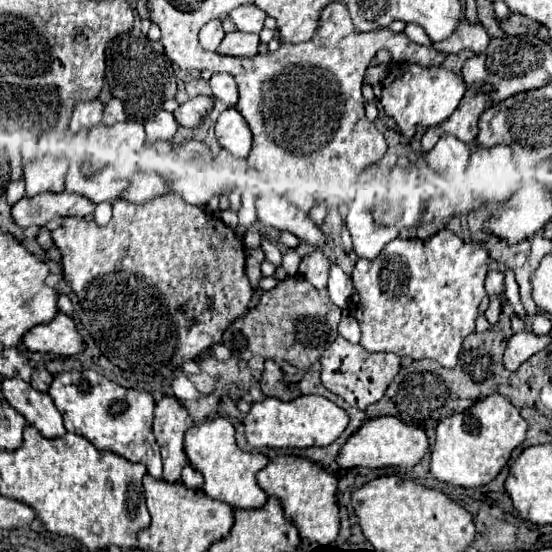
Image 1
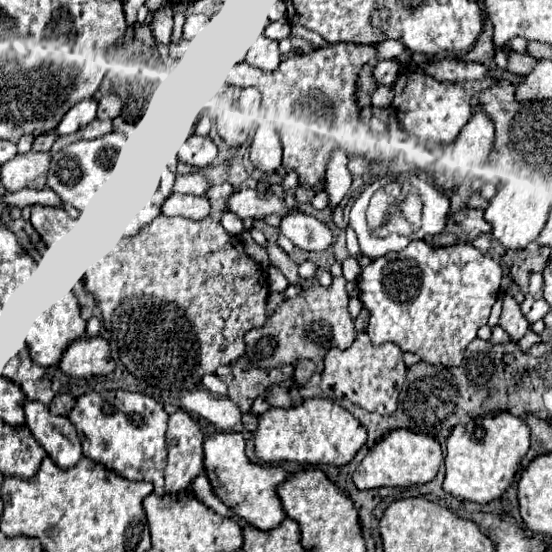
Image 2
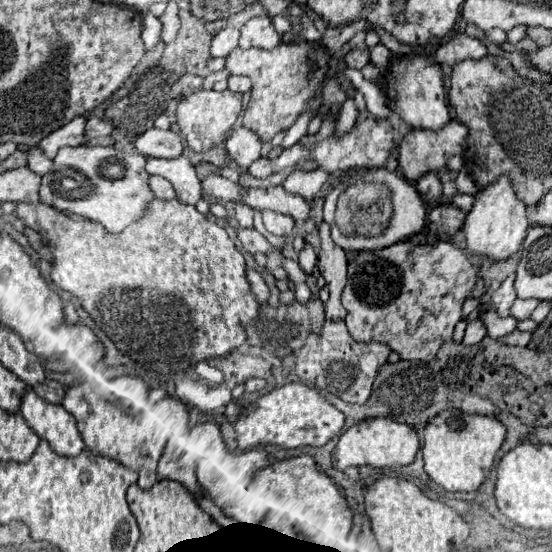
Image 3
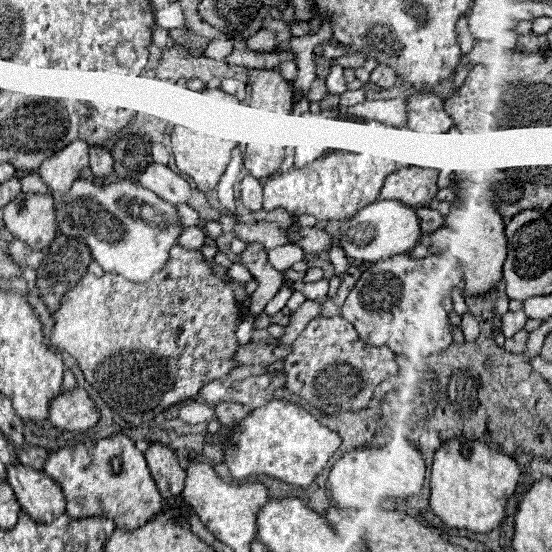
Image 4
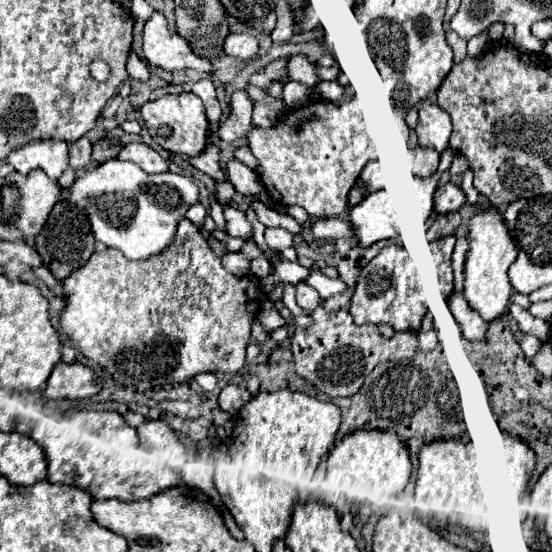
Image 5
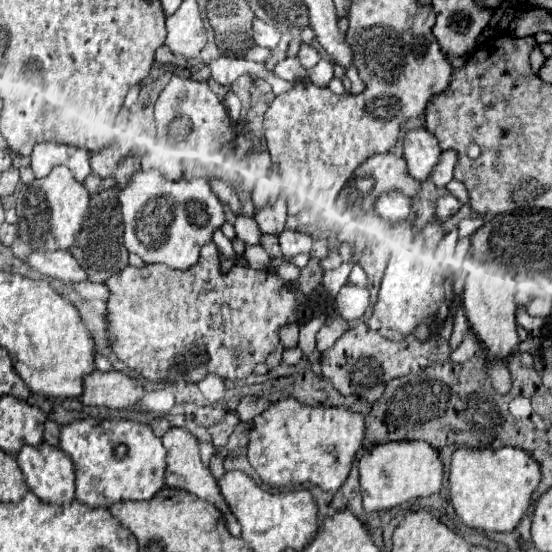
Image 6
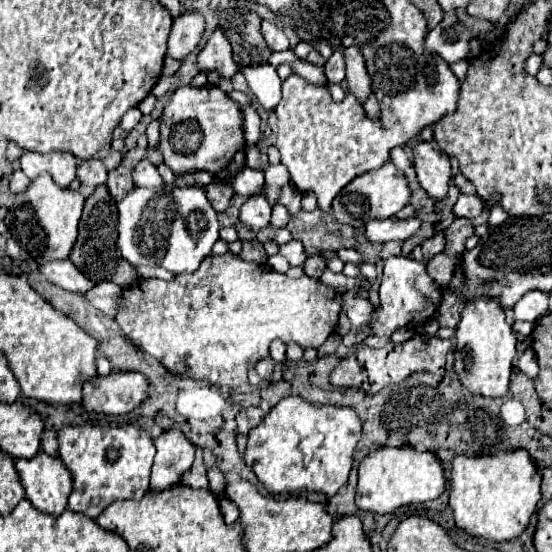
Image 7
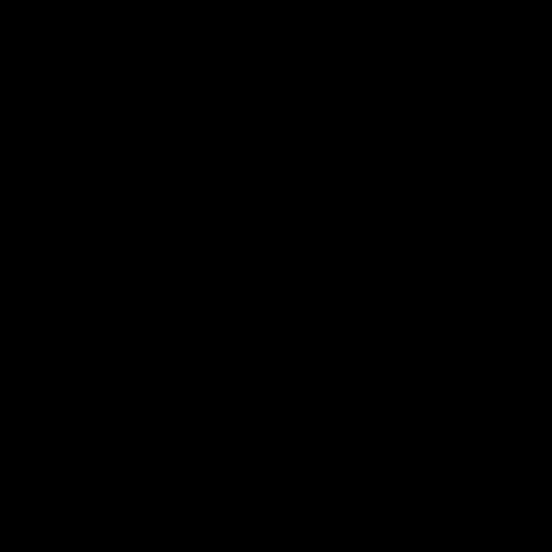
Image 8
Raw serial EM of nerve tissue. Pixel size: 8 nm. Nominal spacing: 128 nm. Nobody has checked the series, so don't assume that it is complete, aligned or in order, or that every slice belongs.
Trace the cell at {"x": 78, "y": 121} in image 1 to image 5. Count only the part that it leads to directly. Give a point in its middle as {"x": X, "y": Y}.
{"x": 52, "y": 156}

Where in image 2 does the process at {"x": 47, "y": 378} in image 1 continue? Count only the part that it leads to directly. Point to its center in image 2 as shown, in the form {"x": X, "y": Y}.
{"x": 63, "y": 405}

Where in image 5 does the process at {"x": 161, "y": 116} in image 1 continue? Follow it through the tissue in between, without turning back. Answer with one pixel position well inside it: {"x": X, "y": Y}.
{"x": 152, "y": 161}

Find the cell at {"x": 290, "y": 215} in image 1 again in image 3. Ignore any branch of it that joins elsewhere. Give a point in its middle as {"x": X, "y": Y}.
{"x": 276, "y": 224}

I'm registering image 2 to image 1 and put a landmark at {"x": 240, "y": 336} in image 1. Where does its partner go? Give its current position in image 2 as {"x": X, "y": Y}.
{"x": 254, "y": 340}

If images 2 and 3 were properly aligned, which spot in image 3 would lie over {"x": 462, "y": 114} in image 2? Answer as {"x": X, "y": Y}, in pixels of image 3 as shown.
{"x": 450, "y": 95}

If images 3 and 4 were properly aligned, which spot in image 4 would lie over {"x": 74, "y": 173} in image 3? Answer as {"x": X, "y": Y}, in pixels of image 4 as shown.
{"x": 83, "y": 200}

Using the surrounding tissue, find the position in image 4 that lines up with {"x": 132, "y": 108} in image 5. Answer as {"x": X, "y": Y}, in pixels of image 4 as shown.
{"x": 154, "y": 130}

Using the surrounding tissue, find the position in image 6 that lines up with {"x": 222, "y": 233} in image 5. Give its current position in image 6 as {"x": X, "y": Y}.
{"x": 241, "y": 239}

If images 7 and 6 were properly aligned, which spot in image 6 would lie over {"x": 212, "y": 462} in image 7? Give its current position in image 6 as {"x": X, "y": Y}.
{"x": 218, "y": 464}

